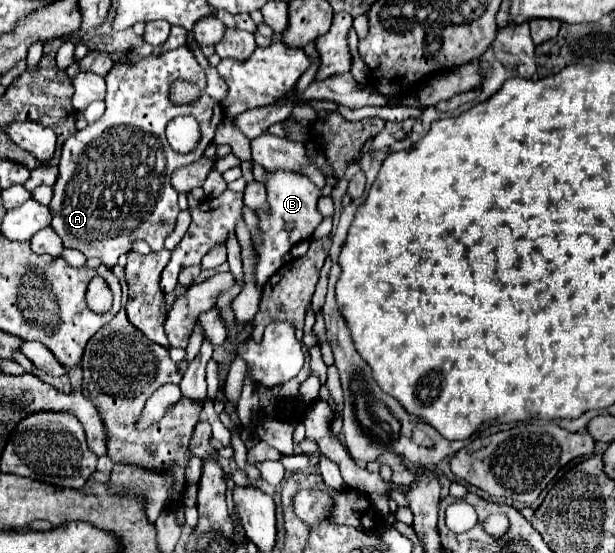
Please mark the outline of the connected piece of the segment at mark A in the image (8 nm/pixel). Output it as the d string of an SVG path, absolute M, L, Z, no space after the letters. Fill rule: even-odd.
M182 46L160 54L158 58L148 56L140 60L136 66L114 66L112 72L106 76L106 112L100 120L94 124L88 124L84 130L72 134L64 146L62 156L58 164L58 180L54 184L54 196L50 202L52 212L52 228L62 238L64 248L76 248L86 258L100 258L104 266L112 268L118 260L118 256L128 254L132 250L132 244L136 240L144 240L152 252L158 252L164 248L164 238L174 230L176 216L180 212L178 208L178 192L170 184L170 176L176 168L188 166L204 156L206 148L210 146L214 138L216 126L222 122L222 108L220 104L210 98L206 90L206 74L204 68L196 62L190 48ZM176 78L192 80L202 90L202 98L196 104L188 106L176 106L168 100L168 88ZM180 114L200 116L200 128L202 128L202 144L190 154L178 154L170 148L164 128L166 124Z

